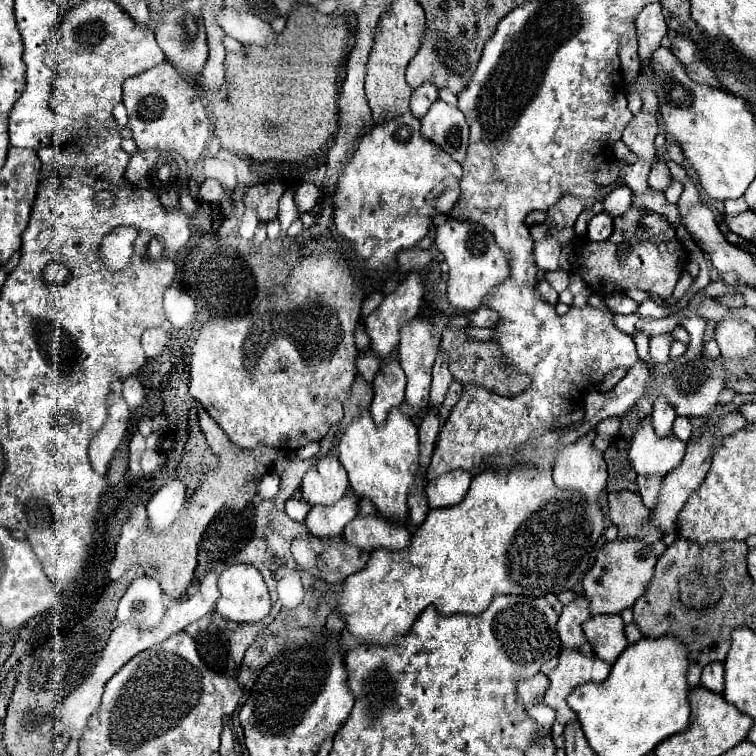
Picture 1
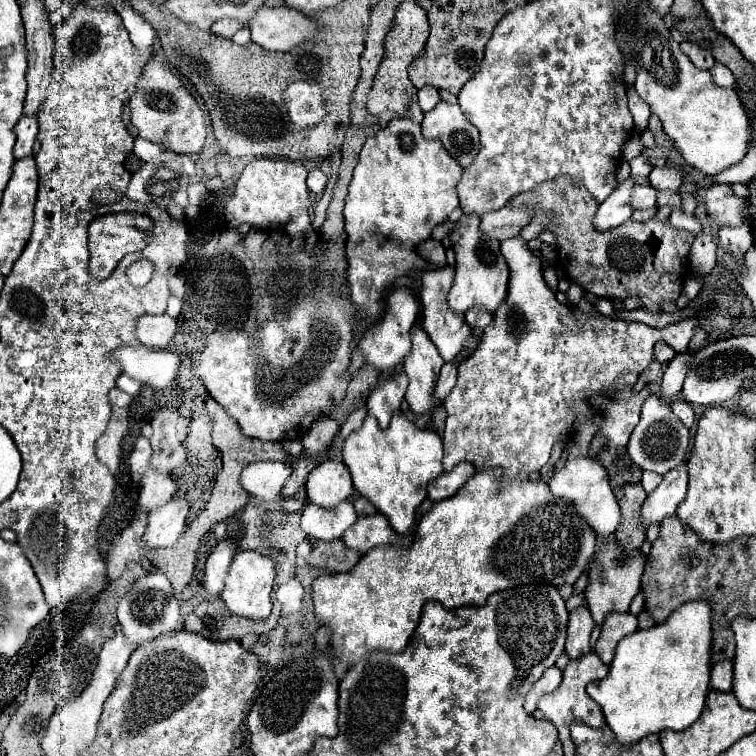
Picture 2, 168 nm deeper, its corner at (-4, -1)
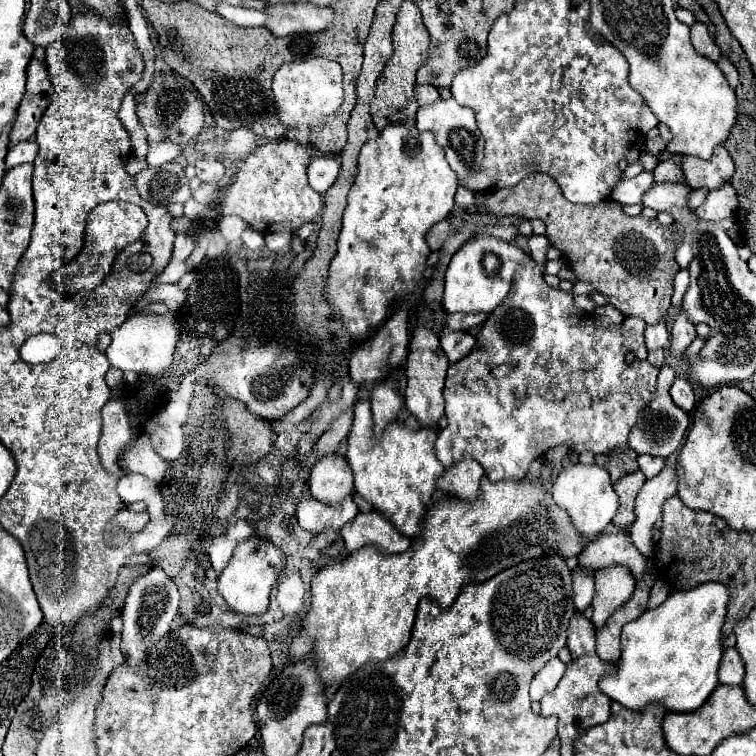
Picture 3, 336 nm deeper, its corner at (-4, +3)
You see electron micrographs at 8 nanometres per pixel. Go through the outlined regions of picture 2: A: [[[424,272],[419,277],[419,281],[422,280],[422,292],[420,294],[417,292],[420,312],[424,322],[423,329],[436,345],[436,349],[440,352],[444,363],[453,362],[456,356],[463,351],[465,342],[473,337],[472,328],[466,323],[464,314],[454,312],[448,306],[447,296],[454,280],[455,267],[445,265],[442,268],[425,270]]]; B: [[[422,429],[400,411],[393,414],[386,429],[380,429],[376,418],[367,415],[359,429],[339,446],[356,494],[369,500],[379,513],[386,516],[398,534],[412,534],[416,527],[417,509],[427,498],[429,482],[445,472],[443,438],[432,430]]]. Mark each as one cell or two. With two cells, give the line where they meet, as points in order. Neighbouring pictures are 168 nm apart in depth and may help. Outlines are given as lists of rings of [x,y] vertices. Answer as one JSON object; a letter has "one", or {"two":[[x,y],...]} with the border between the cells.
{"A":"one","B":"one"}

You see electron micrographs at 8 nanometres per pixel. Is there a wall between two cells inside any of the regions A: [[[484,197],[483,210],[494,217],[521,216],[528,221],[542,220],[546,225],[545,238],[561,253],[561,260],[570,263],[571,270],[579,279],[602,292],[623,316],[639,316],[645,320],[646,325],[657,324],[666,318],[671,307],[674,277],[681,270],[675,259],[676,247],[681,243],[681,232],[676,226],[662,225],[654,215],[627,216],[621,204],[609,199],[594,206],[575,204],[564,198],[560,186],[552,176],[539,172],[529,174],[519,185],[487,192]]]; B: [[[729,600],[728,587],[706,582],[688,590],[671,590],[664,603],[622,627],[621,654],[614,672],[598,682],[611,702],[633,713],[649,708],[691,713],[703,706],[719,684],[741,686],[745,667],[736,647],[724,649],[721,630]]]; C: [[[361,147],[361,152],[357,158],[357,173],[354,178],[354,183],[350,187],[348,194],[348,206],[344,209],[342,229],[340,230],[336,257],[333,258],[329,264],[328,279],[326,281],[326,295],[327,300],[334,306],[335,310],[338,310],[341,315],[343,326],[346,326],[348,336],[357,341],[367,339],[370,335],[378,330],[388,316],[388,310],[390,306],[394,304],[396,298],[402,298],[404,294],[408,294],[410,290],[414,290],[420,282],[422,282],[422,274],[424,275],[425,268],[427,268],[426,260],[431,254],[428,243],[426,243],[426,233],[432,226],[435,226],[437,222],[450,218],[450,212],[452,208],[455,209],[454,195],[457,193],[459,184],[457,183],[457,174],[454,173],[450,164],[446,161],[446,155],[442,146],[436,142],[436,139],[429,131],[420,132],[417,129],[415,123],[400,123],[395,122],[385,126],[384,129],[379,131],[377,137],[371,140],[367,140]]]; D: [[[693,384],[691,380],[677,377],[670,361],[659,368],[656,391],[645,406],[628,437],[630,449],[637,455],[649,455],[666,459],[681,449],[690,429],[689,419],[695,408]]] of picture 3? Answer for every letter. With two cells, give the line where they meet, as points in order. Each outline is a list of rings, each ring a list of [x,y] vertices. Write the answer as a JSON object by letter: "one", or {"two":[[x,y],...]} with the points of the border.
{"A":"one","B":{"two":[[725,649],[722,652],[717,669],[719,683]]},"C":"one","D":{"two":[[676,376],[669,387],[669,395],[680,408],[690,414]]}}

